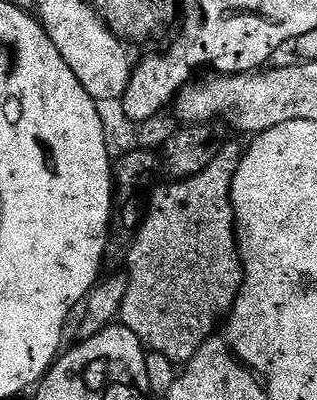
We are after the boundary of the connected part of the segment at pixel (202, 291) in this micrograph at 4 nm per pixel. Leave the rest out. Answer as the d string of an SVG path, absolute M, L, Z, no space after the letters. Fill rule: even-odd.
M233 141L226 142L225 146L219 149L219 153L215 157L215 161L211 161L211 165L207 165L207 169L203 169L203 173L199 173L190 179L178 179L169 181L166 187L161 187L153 195L153 200L148 200L147 210L143 215L141 230L137 233L137 239L133 243L133 247L129 250L129 258L127 260L127 297L123 297L123 305L119 316L120 322L127 329L131 329L131 333L135 333L135 337L139 337L141 346L148 349L154 355L162 355L167 357L174 365L184 365L195 357L195 353L213 336L213 334L228 319L230 311L232 311L235 301L239 297L239 289L241 284L245 282L245 269L241 265L241 252L237 245L237 224L233 217L233 198L231 197L231 189L235 181L235 173L241 164L243 147Z

